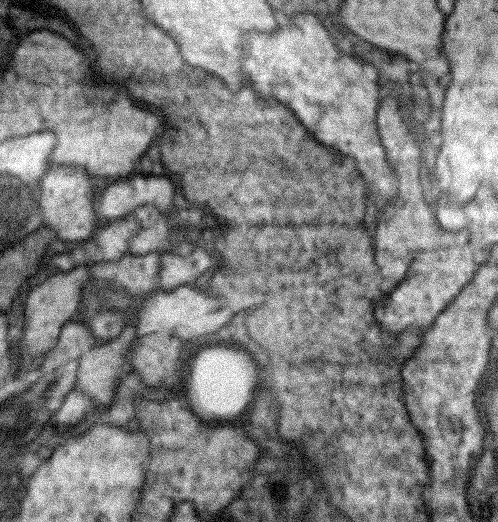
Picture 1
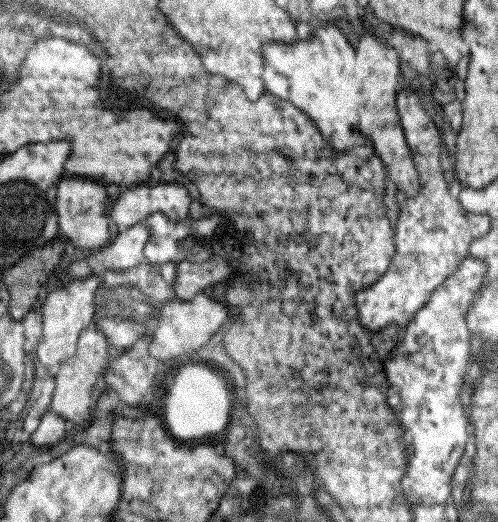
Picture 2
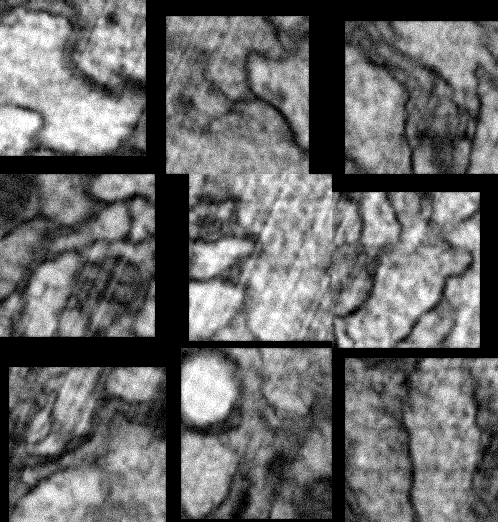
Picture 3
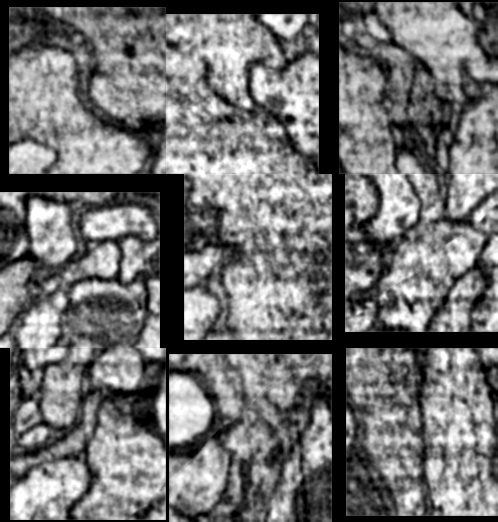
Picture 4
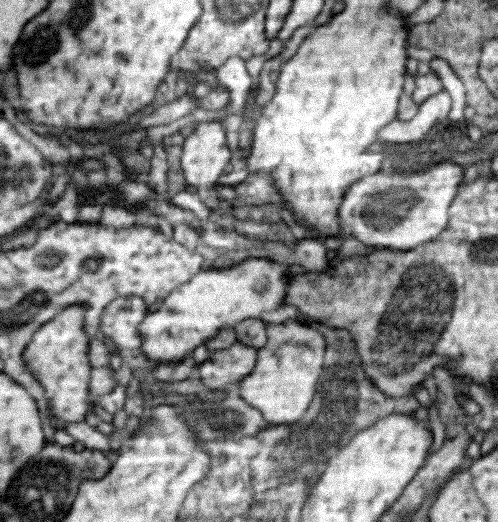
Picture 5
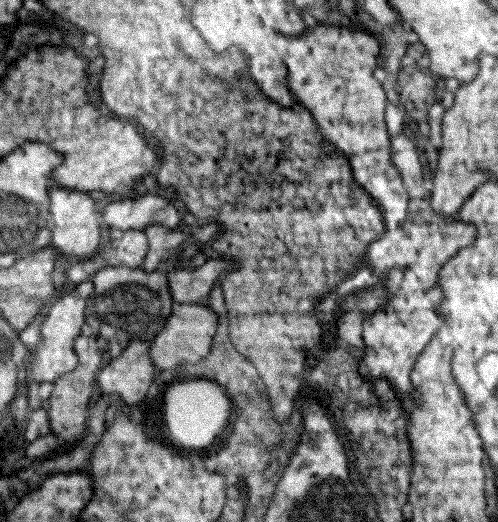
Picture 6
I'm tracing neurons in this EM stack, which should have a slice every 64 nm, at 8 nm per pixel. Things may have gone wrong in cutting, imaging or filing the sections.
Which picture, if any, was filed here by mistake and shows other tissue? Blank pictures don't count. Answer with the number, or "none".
5

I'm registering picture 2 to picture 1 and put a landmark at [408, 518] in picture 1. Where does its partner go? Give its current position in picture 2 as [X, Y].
[389, 511]

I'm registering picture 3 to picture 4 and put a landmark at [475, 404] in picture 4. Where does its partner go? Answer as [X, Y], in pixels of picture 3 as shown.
[463, 429]

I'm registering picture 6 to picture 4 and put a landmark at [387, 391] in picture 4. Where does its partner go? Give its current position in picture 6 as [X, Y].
[373, 423]

